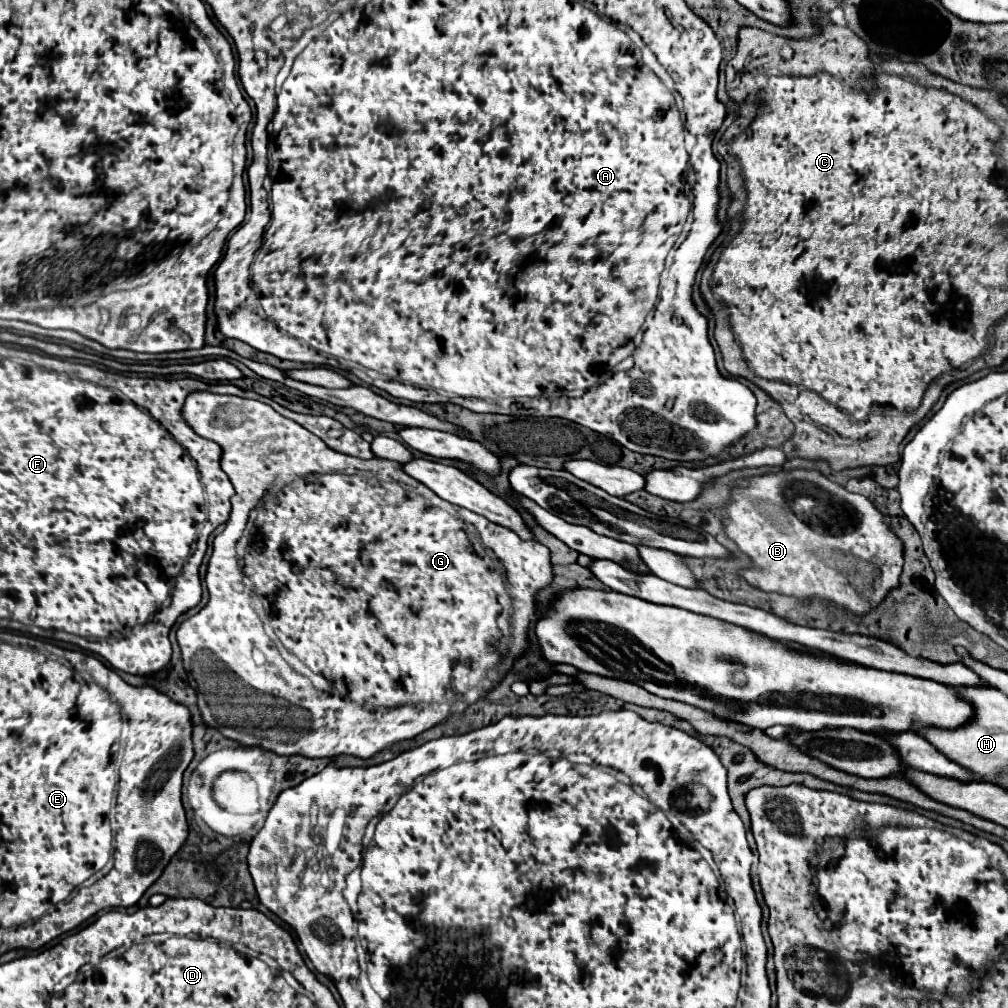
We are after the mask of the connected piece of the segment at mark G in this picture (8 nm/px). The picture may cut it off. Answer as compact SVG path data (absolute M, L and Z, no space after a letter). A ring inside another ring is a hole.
M192 391L186 397L180 413L182 413L184 421L192 427L192 431L196 435L200 435L204 439L210 439L210 441L220 445L220 449L222 449L220 465L222 465L224 473L228 475L228 479L234 483L234 489L236 489L236 495L232 497L230 519L226 523L226 529L214 539L214 551L212 551L212 557L210 557L210 563L208 563L206 587L208 587L210 599L208 599L206 607L202 607L196 615L188 617L178 627L178 633L176 633L178 645L182 649L184 669L186 669L190 685L198 691L198 707L200 707L200 713L202 713L206 725L216 727L216 729L226 727L228 731L220 731L220 733L224 733L230 739L234 739L234 731L236 731L236 733L242 733L242 735L248 735L248 737L262 739L266 743L290 743L290 739L288 739L290 737L290 727L288 727L288 721L284 721L284 715L288 715L288 709L296 709L296 726L298 725L298 719L300 719L300 725L308 727L308 731L298 735L294 745L282 745L282 749L278 749L278 753L286 753L286 755L296 753L296 755L304 755L304 757L356 755L356 757L362 757L362 759L370 759L372 755L384 751L386 747L392 747L396 743L412 739L418 733L442 723L446 717L458 715L460 707L458 707L458 703L452 703L452 701L458 701L460 695L466 693L468 689L480 687L480 683L482 683L481 686L484 690L493 688L499 682L491 682L488 675L494 673L494 671L499 671L501 679L503 679L504 675L513 667L510 664L511 661L521 657L529 649L528 632L532 627L532 623L536 621L538 613L540 613L538 595L540 595L542 589L550 587L552 581L554 581L554 571L552 571L552 561L550 561L548 547L544 547L538 541L522 541L514 531L508 531L506 527L500 527L500 525L488 521L482 515L476 515L468 509L462 509L460 506L440 499L426 485L422 485L420 481L416 481L414 477L404 473L404 469L398 467L398 463L392 463L392 461L386 461L386 459L380 459L380 457L362 461L362 459L342 455L334 449L326 447L326 443L322 439L318 439L316 435L312 435L310 431L306 431L304 427L294 423L292 419L282 417L280 413L276 413L266 403L236 397L236 395L218 395L218 393L210 393L210 391ZM408 485L416 487L420 495L416 495L414 489L408 487ZM428 499L432 501L434 507L430 505ZM242 531L244 531L246 547L244 547L244 555L242 555L242 563L240 563L240 557L236 555L234 545L242 537ZM250 577L274 577L274 593L284 595L284 599L290 603L288 615L284 613L284 615L280 615L280 619L272 619L272 611L268 611L268 625L265 626L262 601L256 599L254 605L254 594L256 593L253 592L254 585L252 585ZM270 623L280 623L280 627L276 627L276 631L274 631Z

